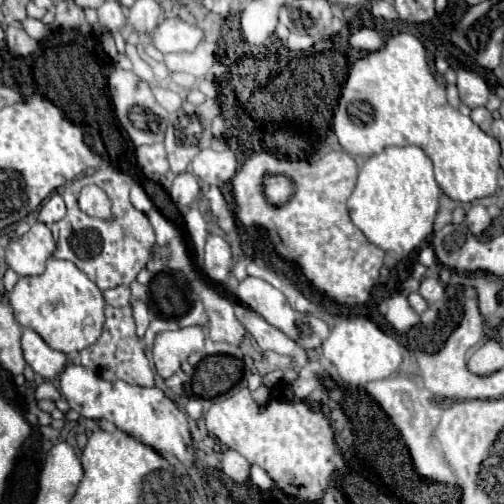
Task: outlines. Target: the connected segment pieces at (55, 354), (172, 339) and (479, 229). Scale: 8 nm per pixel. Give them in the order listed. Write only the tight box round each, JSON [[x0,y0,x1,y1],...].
[[22,328,68,378],[152,326,206,378],[466,204,492,236]]

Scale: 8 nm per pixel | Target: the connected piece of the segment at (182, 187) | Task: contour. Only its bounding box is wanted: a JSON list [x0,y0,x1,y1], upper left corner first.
[170,172,200,206]

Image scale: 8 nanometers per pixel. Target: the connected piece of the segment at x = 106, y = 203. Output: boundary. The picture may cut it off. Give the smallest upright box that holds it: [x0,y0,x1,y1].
[80,186,110,218]

